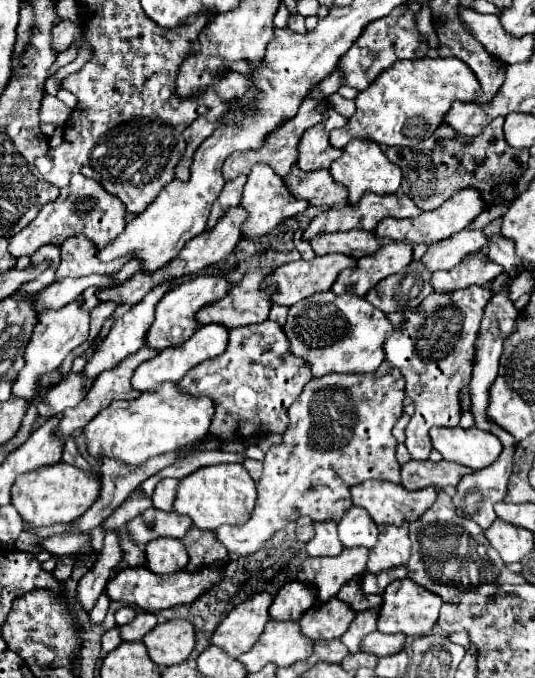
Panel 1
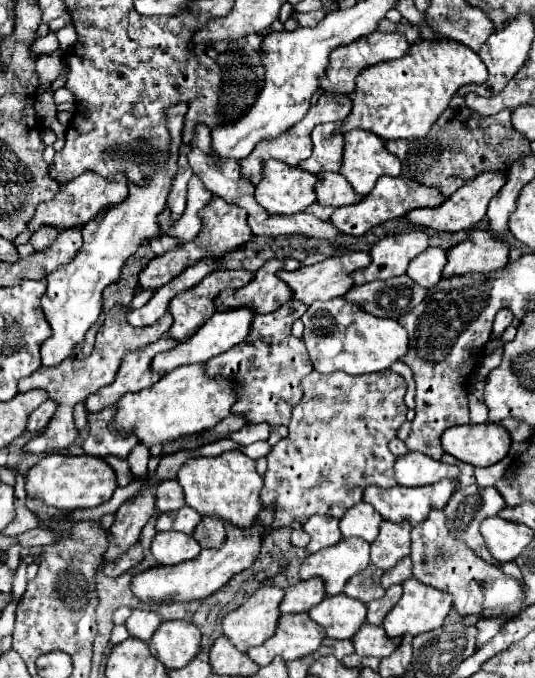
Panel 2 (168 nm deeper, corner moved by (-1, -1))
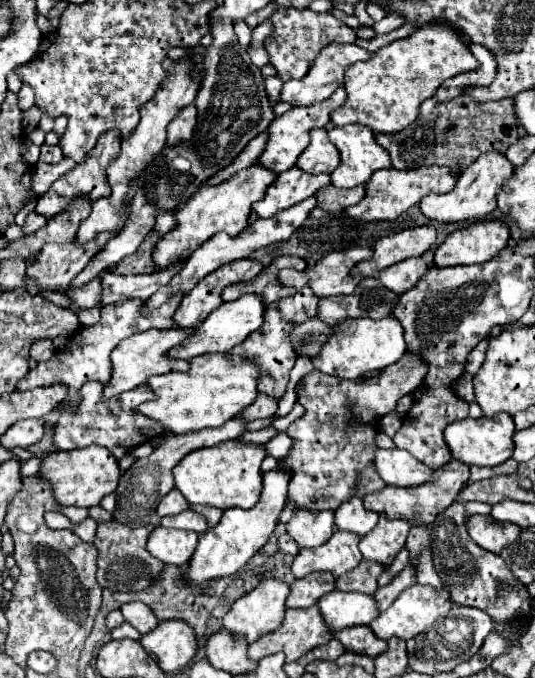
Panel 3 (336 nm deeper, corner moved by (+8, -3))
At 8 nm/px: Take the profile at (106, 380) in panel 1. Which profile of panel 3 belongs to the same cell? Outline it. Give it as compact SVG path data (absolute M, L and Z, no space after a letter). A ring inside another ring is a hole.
M170 328L170 330L150 330L150 332L142 332L142 334L134 334L126 340L122 340L122 344L118 344L118 348L112 352L112 378L106 384L106 388L102 390L104 398L112 398L118 396L126 390L134 390L140 384L144 384L148 378L158 376L158 374L168 374L168 372L186 372L186 368L190 368L190 364L186 360L166 360L164 354L178 346L188 334L192 334L194 330L182 330L182 328Z

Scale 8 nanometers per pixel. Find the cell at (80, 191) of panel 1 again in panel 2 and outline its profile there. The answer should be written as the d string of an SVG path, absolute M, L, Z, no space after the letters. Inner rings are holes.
M83 172L79 176L75 176L73 180L65 182L59 190L59 194L55 194L55 198L51 202L45 202L43 206L39 206L39 210L35 212L35 218L31 218L31 222L27 224L27 228L31 232L35 232L37 228L49 224L55 226L57 230L65 230L71 226L81 226L87 224L91 218L95 218L103 206L113 206L119 204L127 198L127 178L123 178L121 174L117 174L115 178L103 178L95 172Z

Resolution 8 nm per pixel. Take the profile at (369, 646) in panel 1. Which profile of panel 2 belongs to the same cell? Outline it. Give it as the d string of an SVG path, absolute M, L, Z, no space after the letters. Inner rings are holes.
M363 624L361 630L351 638L351 642L359 656L385 658L399 646L401 638L389 638L381 626Z

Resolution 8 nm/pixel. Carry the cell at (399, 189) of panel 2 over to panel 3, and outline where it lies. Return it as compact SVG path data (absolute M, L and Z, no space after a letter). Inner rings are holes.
M434 166L434 168L420 168L420 170L410 170L410 172L398 172L394 168L374 172L370 178L370 184L366 184L366 198L356 204L346 208L346 216L356 220L356 222L376 222L376 220L396 220L400 214L404 214L408 208L416 206L424 196L430 192L436 194L446 194L454 188L456 178L448 168Z

